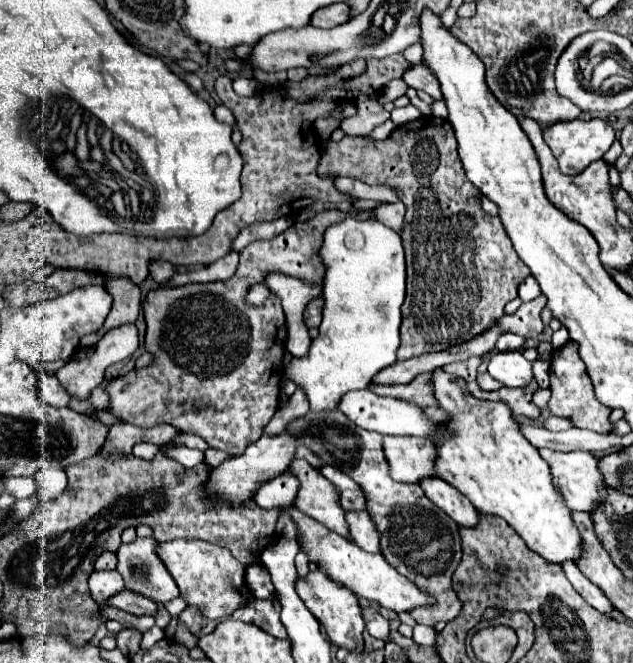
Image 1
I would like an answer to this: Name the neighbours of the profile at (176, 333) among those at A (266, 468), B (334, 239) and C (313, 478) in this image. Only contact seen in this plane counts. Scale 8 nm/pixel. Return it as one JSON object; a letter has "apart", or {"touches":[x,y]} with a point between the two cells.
{"A":{"touches":[248,445]},"B":{"touches":[322,243]},"C":"apart"}

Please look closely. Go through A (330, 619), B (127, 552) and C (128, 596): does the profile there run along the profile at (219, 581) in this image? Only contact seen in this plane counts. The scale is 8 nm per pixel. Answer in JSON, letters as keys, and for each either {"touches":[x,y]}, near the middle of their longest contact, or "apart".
{"A":"apart","B":{"touches":[166,569]},"C":"apart"}

